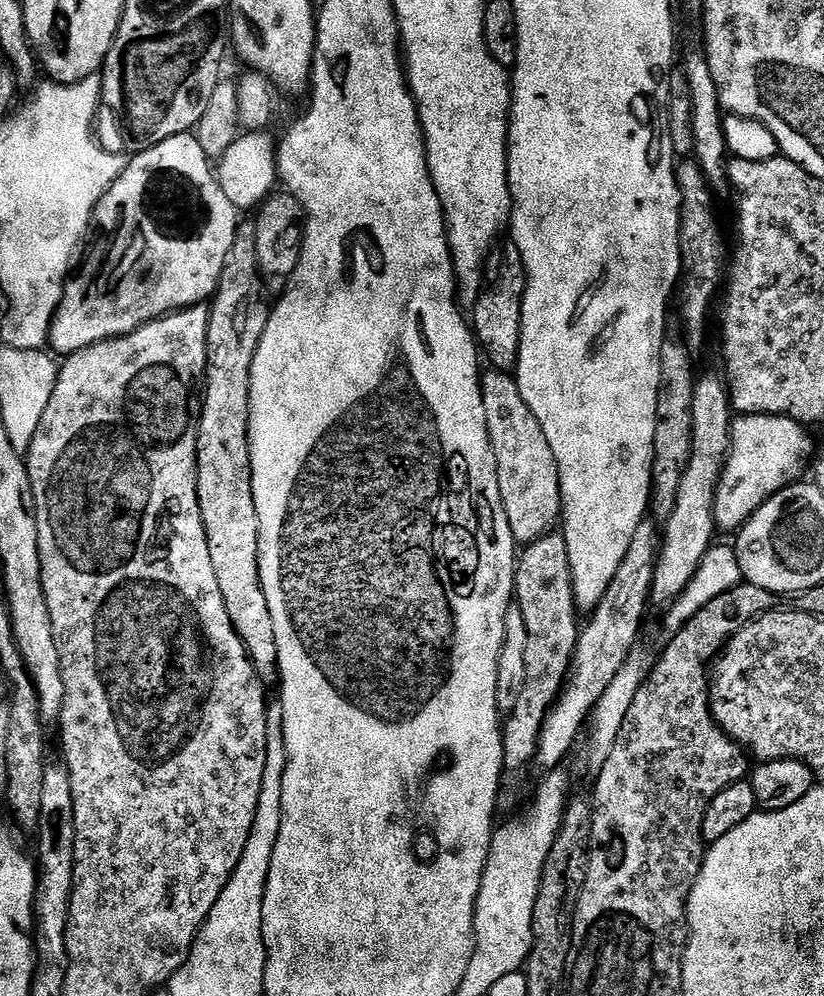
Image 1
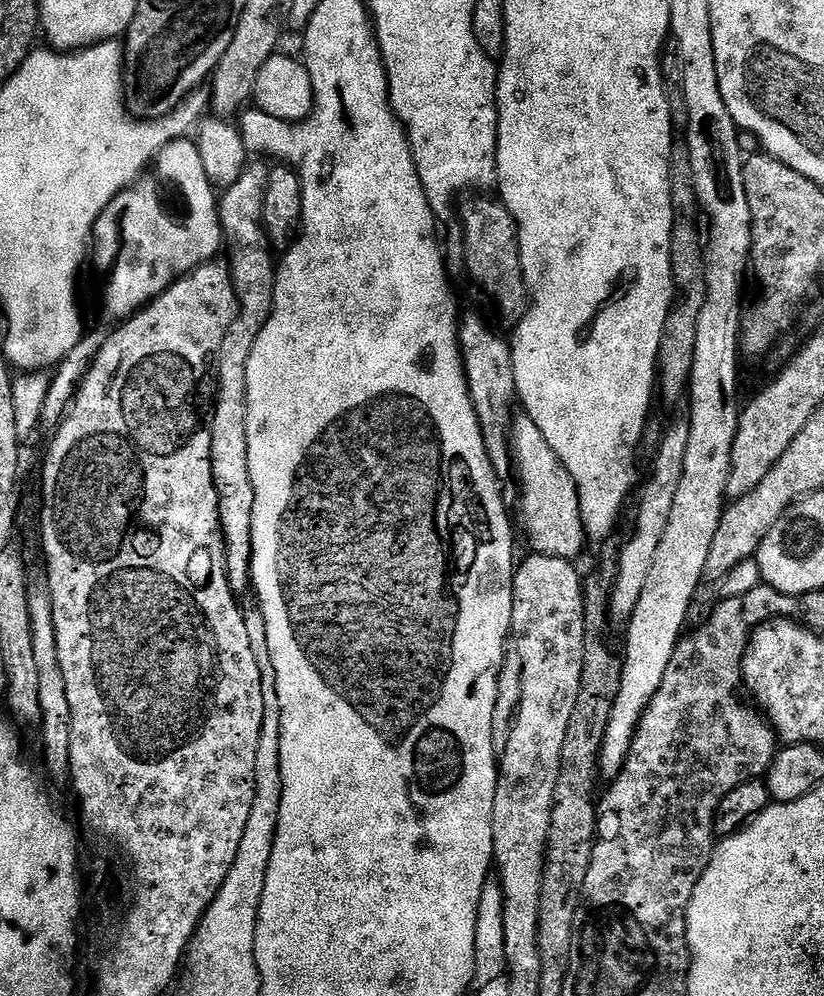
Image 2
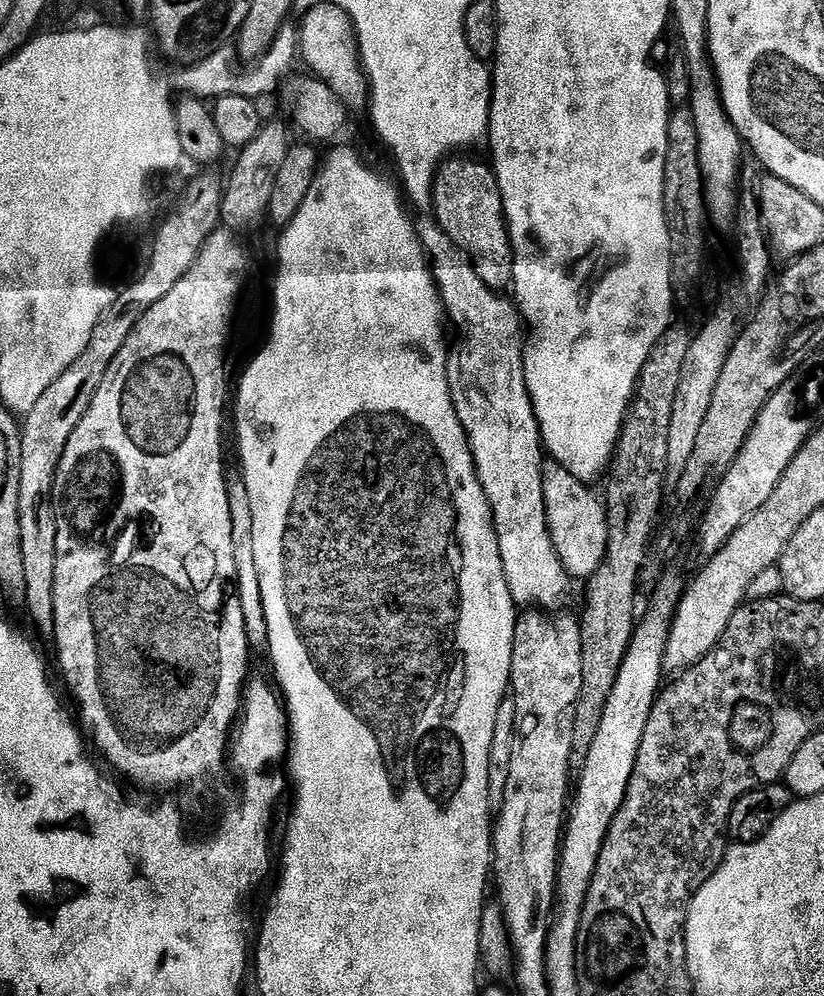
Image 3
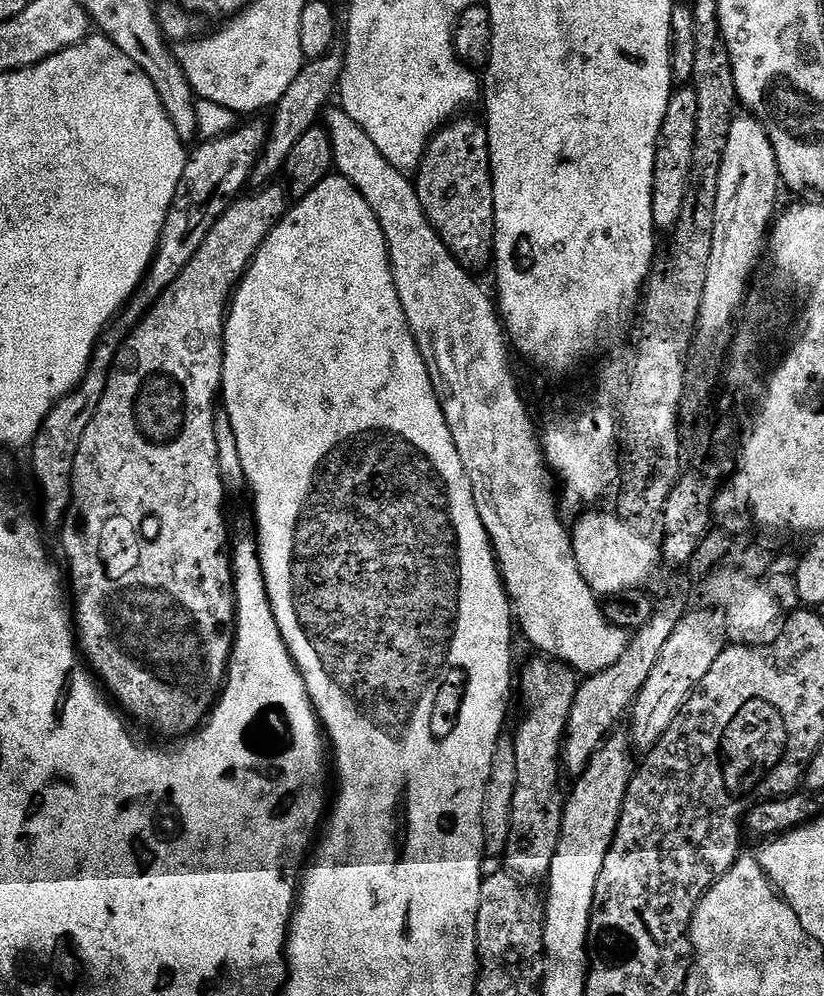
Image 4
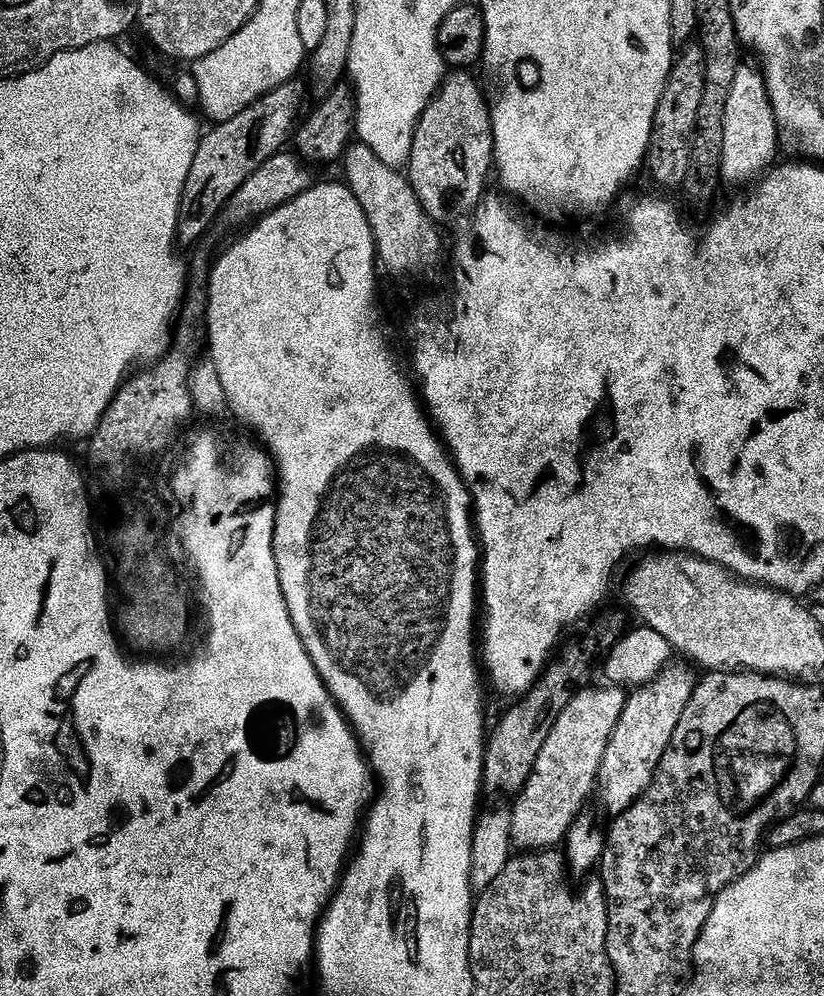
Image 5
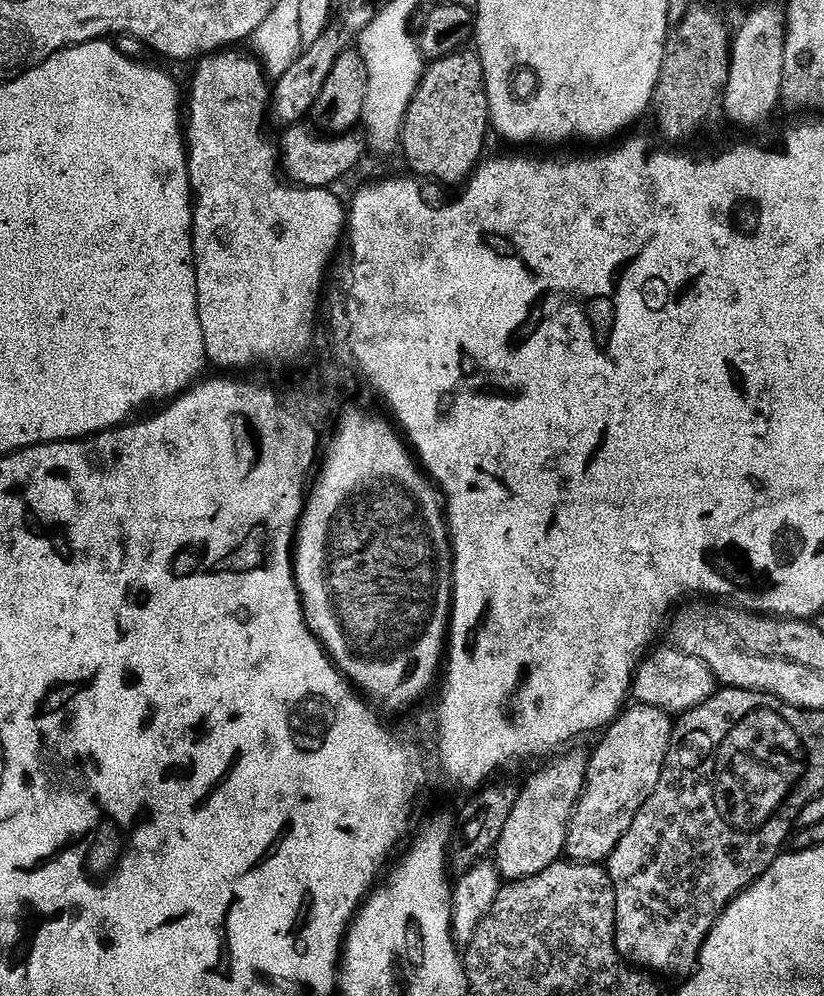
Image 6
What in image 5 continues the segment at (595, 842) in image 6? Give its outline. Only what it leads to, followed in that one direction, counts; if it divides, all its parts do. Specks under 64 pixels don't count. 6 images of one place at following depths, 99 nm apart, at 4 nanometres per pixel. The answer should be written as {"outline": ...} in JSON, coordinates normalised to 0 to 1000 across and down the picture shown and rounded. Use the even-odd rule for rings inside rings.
{"outline":[[[819,667],[790,687],[773,691],[763,698],[755,721],[750,721],[750,729],[745,729],[726,780],[726,803],[728,799],[728,807],[739,815],[739,820],[756,818],[785,793],[818,741],[818,733],[823,733],[823,725],[828,725],[828,717],[842,697],[847,679],[839,675],[839,670]]]}

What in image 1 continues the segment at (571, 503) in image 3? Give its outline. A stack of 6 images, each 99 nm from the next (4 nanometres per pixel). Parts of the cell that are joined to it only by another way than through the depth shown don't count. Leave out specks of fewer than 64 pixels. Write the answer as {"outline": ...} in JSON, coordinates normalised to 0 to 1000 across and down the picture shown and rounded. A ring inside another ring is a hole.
{"outline":[[[612,371],[593,372],[584,377],[583,395],[585,404],[590,408],[590,428],[602,461],[604,492],[609,496],[609,508],[619,524],[619,536],[625,540],[627,547],[640,548],[671,533],[681,521],[677,464],[672,464],[672,452],[667,452],[667,444],[663,444],[663,436],[658,436],[658,428],[653,428],[653,420],[648,420],[643,408],[638,408],[638,400],[633,400],[633,392],[629,392],[625,377]]]}

